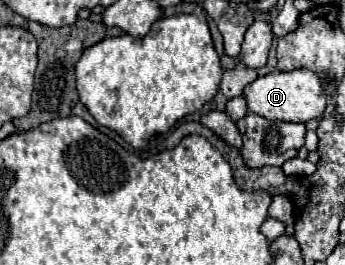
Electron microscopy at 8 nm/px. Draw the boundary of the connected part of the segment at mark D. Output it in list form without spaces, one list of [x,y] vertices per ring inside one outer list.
[[[307,69],[273,71],[245,87],[245,101],[249,105],[249,111],[253,111],[265,119],[307,123],[307,121],[323,115],[323,111],[327,107],[327,93],[323,91],[321,79],[313,71],[307,71]]]

